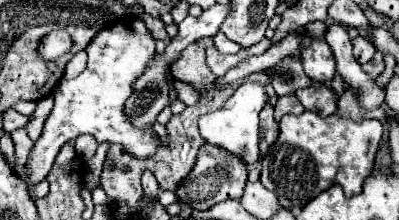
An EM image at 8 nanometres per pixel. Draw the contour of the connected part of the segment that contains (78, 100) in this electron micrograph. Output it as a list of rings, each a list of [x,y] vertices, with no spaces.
[[[125,16],[111,26],[105,26],[89,42],[85,52],[89,56],[87,68],[75,80],[61,80],[53,92],[55,108],[51,110],[43,134],[35,142],[35,148],[27,160],[29,180],[33,184],[41,182],[49,174],[61,146],[81,134],[95,136],[99,144],[117,144],[137,160],[153,158],[153,154],[157,154],[161,148],[161,140],[153,126],[137,128],[133,122],[129,122],[129,118],[125,118],[125,102],[129,94],[133,94],[133,82],[137,82],[143,70],[149,68],[149,62],[155,56],[155,38],[147,30],[145,22],[139,16]]]

